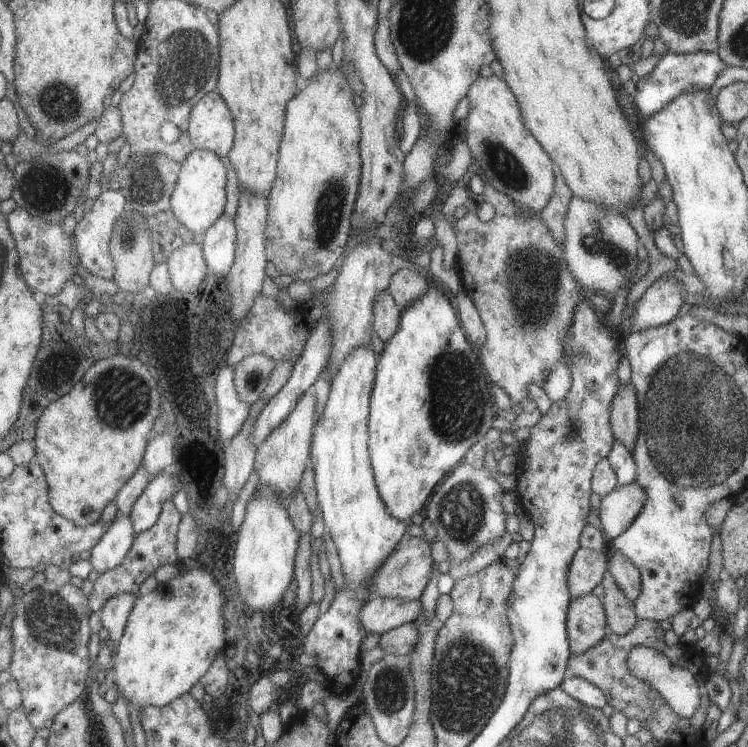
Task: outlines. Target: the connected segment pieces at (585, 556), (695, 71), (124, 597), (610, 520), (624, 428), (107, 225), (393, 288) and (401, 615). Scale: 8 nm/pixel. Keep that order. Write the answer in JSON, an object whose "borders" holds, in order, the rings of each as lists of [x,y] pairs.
{"borders":[[[[580,547],[573,556],[568,573],[571,598],[588,594],[602,582],[608,571],[609,558],[602,552]]],[[[668,52],[646,76],[640,77],[637,91],[630,97],[634,98],[638,116],[642,120],[658,112],[668,101],[674,100],[681,92],[693,91],[694,89],[710,88],[722,70],[727,66],[723,64],[716,53],[688,53],[680,55]]],[[[120,593],[106,601],[101,608],[101,623],[103,628],[108,630],[110,640],[114,643],[111,650],[112,656],[117,653],[117,646],[122,638],[125,626],[133,609],[137,596],[130,593]]],[[[636,482],[616,485],[616,488],[601,498],[599,518],[607,538],[620,536],[638,516],[647,494]]],[[[622,384],[612,399],[611,429],[616,441],[633,451],[639,431],[639,402],[635,386]]],[[[107,189],[101,192],[90,212],[86,212],[82,220],[75,226],[73,236],[75,237],[75,250],[79,254],[79,262],[92,274],[108,280],[113,279],[115,262],[110,252],[109,242],[119,217],[127,214],[128,208],[126,208],[124,195],[120,191]]],[[[401,268],[391,276],[387,289],[396,304],[403,309],[427,291],[429,279],[421,269]]],[[[377,597],[366,601],[357,616],[362,628],[369,634],[384,634],[401,624],[413,622],[422,613],[420,600]]]]}

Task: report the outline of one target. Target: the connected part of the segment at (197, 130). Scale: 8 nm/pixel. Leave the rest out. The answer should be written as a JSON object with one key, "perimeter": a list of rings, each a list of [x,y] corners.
{"perimeter":[[[217,91],[206,93],[192,107],[188,134],[196,149],[215,152],[222,160],[228,158],[235,126],[228,105]]]}

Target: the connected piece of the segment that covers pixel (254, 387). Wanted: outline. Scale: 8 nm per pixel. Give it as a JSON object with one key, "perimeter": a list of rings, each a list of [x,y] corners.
{"perimeter":[[[252,353],[233,367],[237,395],[245,403],[252,405],[262,397],[275,369],[275,360],[262,353]]]}

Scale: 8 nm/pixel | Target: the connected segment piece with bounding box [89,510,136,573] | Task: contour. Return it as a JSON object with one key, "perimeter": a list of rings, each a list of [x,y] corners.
{"perimeter":[[[118,510],[101,539],[90,549],[89,561],[93,568],[103,573],[122,564],[135,536],[131,516]]]}

